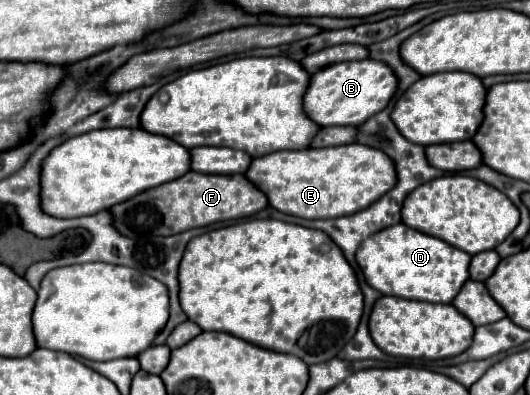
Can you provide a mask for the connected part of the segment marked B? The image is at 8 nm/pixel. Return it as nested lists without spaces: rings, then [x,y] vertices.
[[[374,59],[352,61],[352,63],[336,63],[318,71],[310,77],[308,89],[302,99],[304,113],[320,127],[332,125],[350,125],[358,127],[364,119],[380,113],[396,91],[396,75],[384,67],[384,63],[376,63]]]

